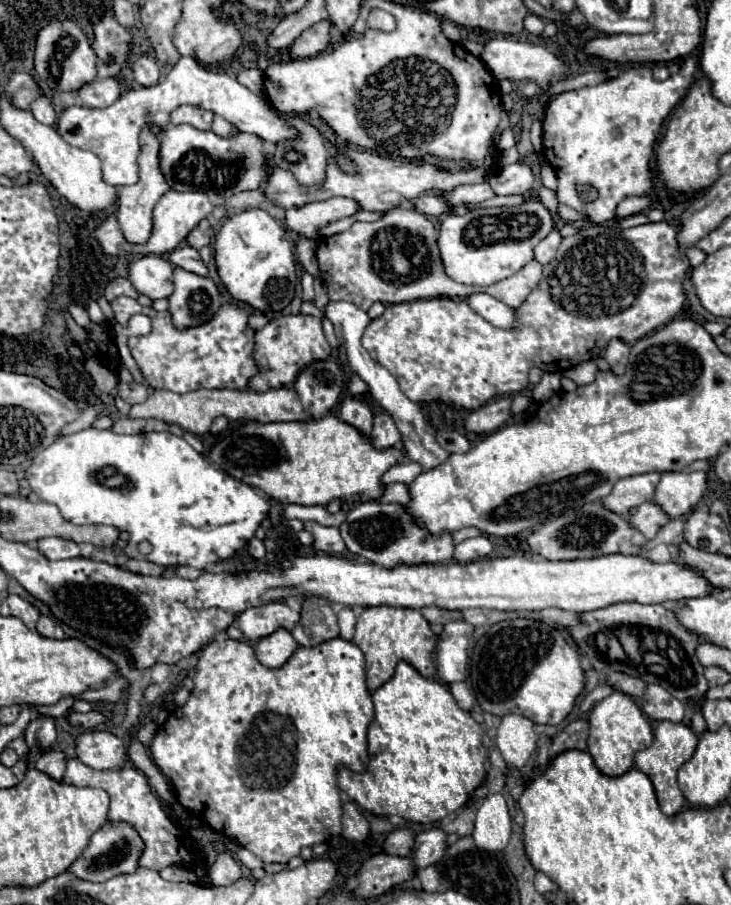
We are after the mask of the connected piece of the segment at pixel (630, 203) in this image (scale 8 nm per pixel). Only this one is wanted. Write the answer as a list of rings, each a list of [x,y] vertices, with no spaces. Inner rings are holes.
[[[629,197],[625,199],[619,207],[617,207],[617,217],[629,217],[629,215],[635,215],[635,213],[641,213],[645,211],[655,199],[649,199],[649,197]]]

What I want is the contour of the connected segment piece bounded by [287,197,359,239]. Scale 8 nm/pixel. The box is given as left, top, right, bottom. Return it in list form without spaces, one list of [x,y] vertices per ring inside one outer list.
[[[333,197],[319,203],[309,203],[299,209],[287,211],[287,227],[297,235],[317,239],[317,231],[333,221],[351,217],[359,211],[359,205],[347,197]]]

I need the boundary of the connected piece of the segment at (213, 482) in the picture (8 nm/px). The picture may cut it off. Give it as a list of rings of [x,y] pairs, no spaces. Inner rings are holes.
[[[93,427],[83,429],[79,433],[59,437],[55,443],[43,449],[25,471],[25,479],[39,499],[57,505],[67,521],[75,525],[113,525],[121,531],[127,531],[129,541],[123,553],[133,559],[147,559],[165,567],[189,565],[203,569],[209,563],[219,563],[231,557],[249,543],[257,525],[269,513],[267,499],[255,487],[217,471],[183,437],[173,433],[117,435],[113,431],[99,431]],[[141,541],[149,541],[153,545],[149,555],[139,553],[137,545]]]

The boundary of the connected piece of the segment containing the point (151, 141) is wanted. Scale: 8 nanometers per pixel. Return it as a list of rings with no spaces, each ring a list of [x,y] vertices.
[[[145,125],[139,135],[141,153],[139,153],[139,181],[129,187],[119,187],[119,207],[117,207],[117,221],[121,231],[129,243],[147,243],[151,237],[151,215],[157,201],[167,193],[171,187],[163,181],[163,173],[159,173],[159,131],[153,131],[153,125]]]

